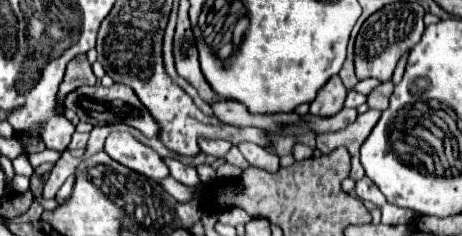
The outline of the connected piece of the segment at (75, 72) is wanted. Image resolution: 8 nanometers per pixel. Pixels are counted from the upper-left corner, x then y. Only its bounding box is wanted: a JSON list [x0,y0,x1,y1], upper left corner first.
[59,55,95,113]

